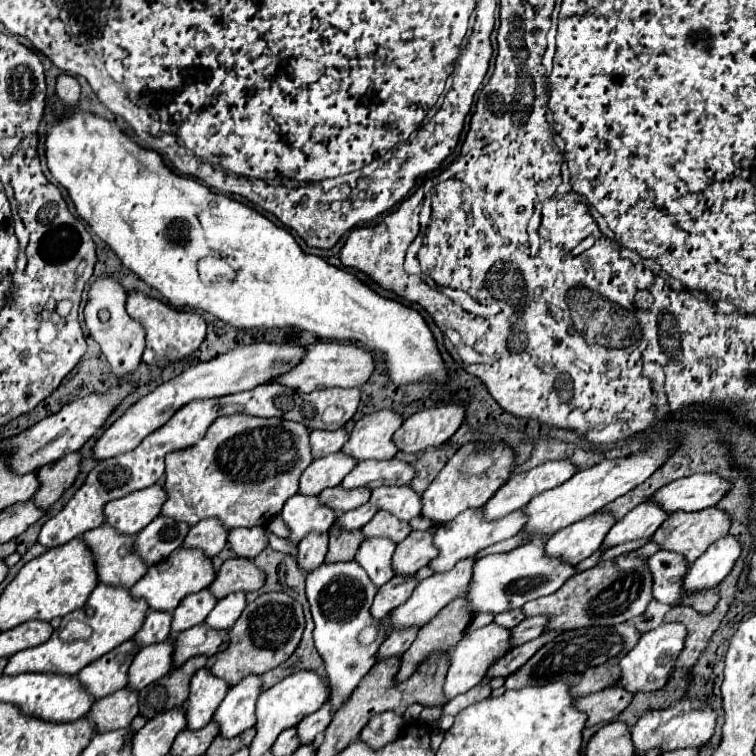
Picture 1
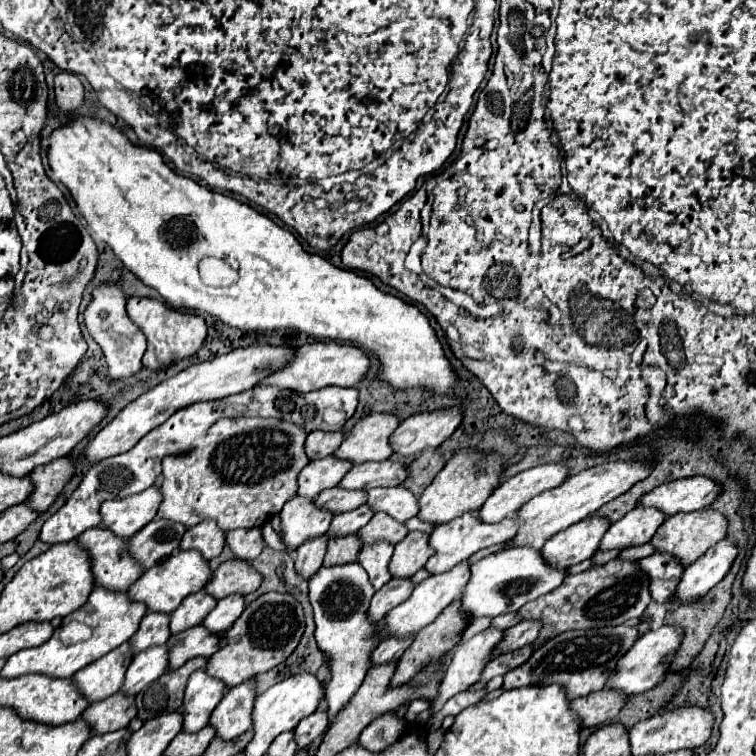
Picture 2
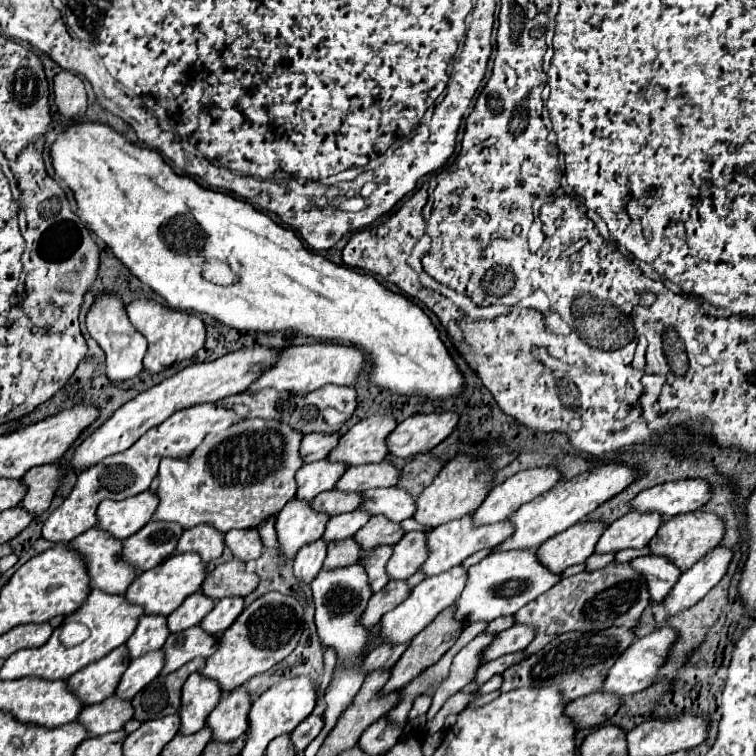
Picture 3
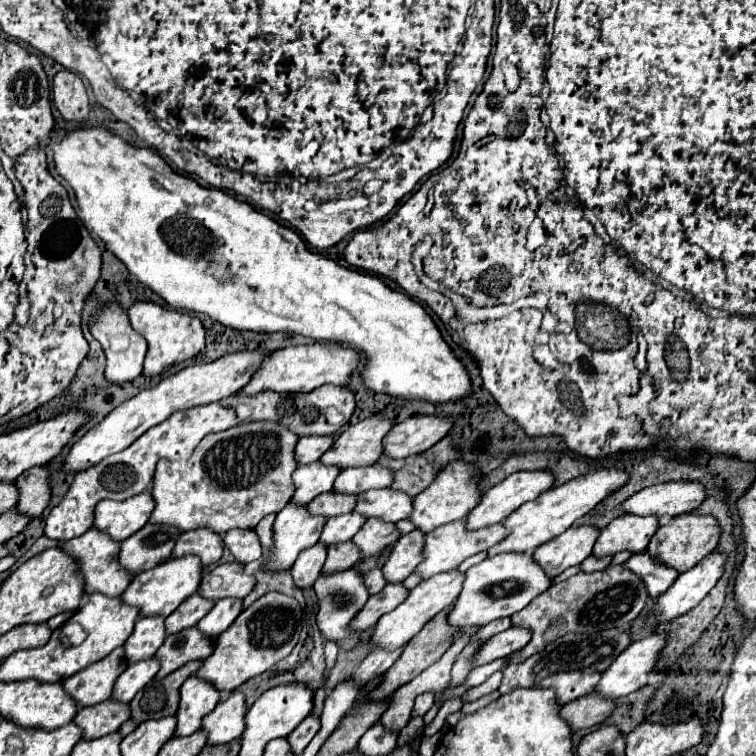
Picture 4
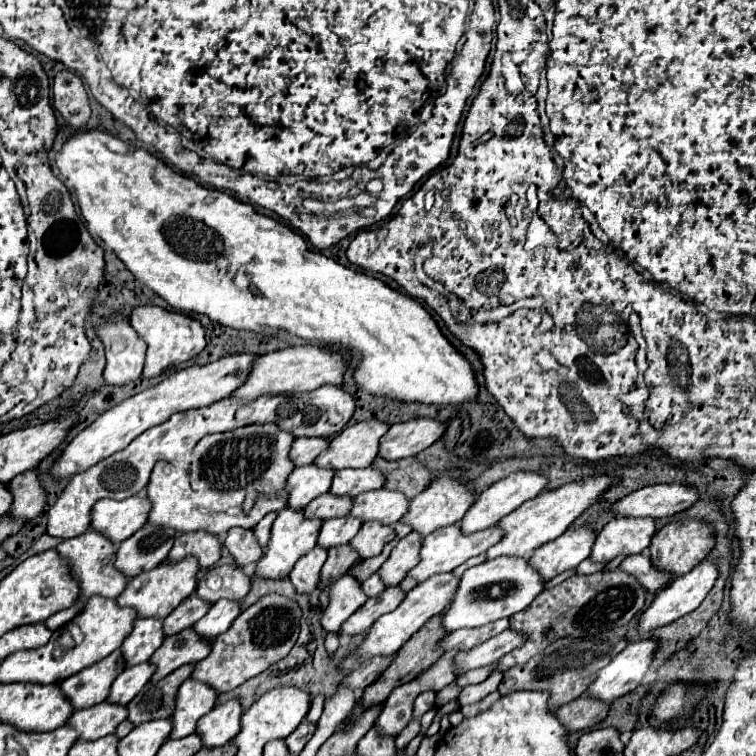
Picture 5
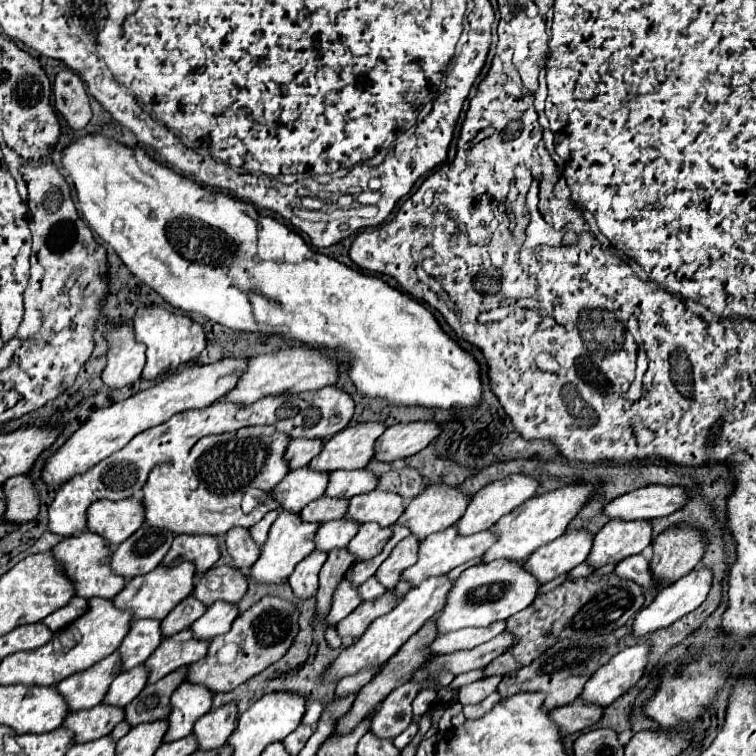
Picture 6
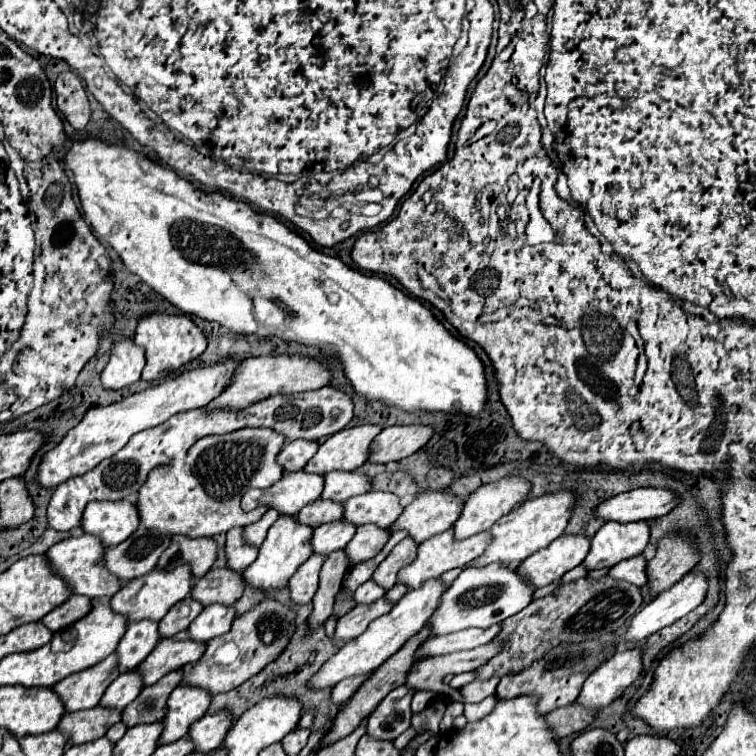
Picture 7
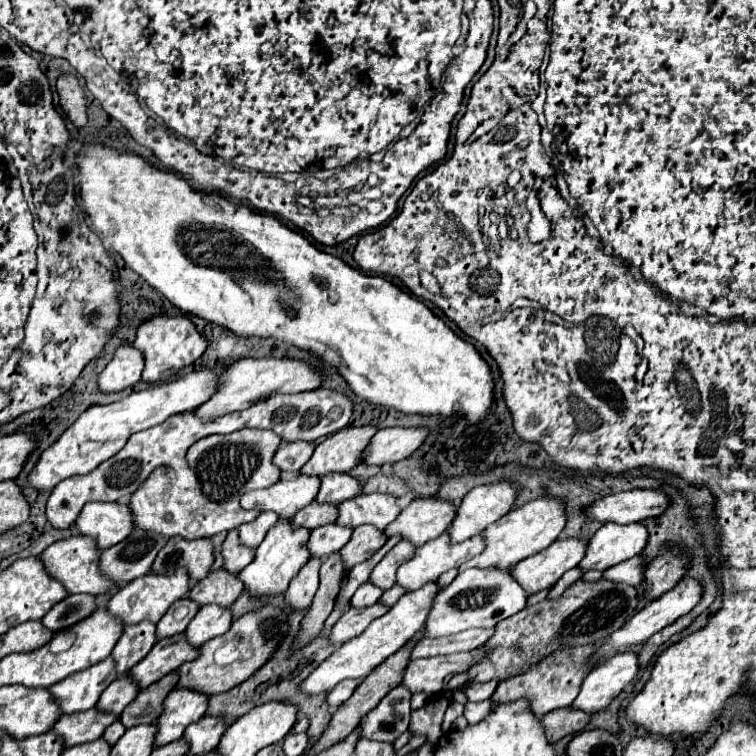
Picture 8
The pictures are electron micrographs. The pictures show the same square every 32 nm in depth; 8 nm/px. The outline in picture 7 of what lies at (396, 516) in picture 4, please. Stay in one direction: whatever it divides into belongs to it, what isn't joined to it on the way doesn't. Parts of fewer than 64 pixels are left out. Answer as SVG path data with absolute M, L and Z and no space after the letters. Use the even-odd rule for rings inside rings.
M366 492L344 502L344 520L356 526L378 524L380 528L390 528L402 514L400 498L390 492Z

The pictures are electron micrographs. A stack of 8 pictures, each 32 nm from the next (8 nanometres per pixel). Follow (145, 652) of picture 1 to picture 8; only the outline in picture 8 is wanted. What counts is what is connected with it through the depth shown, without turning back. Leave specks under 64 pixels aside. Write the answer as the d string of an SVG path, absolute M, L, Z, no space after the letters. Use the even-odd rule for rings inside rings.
M130 676L116 678L100 696L96 708L108 710L112 714L122 714L122 710L136 698L138 684Z

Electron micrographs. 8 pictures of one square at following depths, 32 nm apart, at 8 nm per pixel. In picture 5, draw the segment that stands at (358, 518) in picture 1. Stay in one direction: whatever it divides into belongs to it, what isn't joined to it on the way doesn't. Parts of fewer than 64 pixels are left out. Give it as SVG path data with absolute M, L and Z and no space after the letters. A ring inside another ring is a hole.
M350 514L342 516L342 518L326 520L320 530L320 536L318 536L318 546L332 548L332 546L348 544L356 536L360 526L362 526L362 522L358 522L358 518L354 518Z

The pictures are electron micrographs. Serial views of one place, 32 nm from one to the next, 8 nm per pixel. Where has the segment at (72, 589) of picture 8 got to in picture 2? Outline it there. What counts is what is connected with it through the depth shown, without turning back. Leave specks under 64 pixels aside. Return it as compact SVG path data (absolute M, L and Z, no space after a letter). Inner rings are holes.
M98 526L86 530L78 536L78 542L92 558L96 586L106 586L110 590L128 590L144 572L142 566L134 562L134 558L122 554L128 538L116 536L110 528Z

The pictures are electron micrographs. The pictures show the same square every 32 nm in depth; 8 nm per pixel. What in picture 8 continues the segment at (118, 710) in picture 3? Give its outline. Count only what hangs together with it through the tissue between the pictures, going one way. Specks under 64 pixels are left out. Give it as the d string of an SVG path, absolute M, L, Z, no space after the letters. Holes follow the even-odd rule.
M90 708L84 712L62 714L62 718L54 724L52 730L64 738L66 746L76 746L76 744L84 744L90 740L98 740L104 734L106 726L110 726L116 720L118 716L110 712Z

